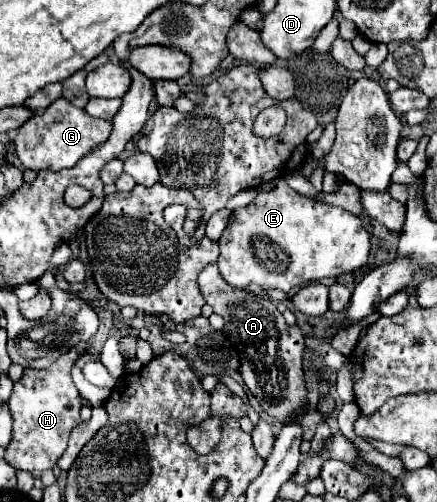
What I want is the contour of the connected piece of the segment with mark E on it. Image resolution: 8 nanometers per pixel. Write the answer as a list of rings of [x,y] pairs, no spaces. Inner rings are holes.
[[[284,178],[276,180],[272,191],[258,193],[256,199],[246,205],[238,207],[230,213],[228,225],[218,241],[220,257],[218,269],[222,279],[236,289],[248,289],[250,283],[258,283],[266,289],[280,289],[288,293],[290,289],[318,281],[322,277],[338,277],[342,273],[350,273],[360,269],[368,261],[370,253],[370,235],[362,227],[360,219],[340,207],[332,207],[320,201],[314,201],[306,195],[294,193]]]

